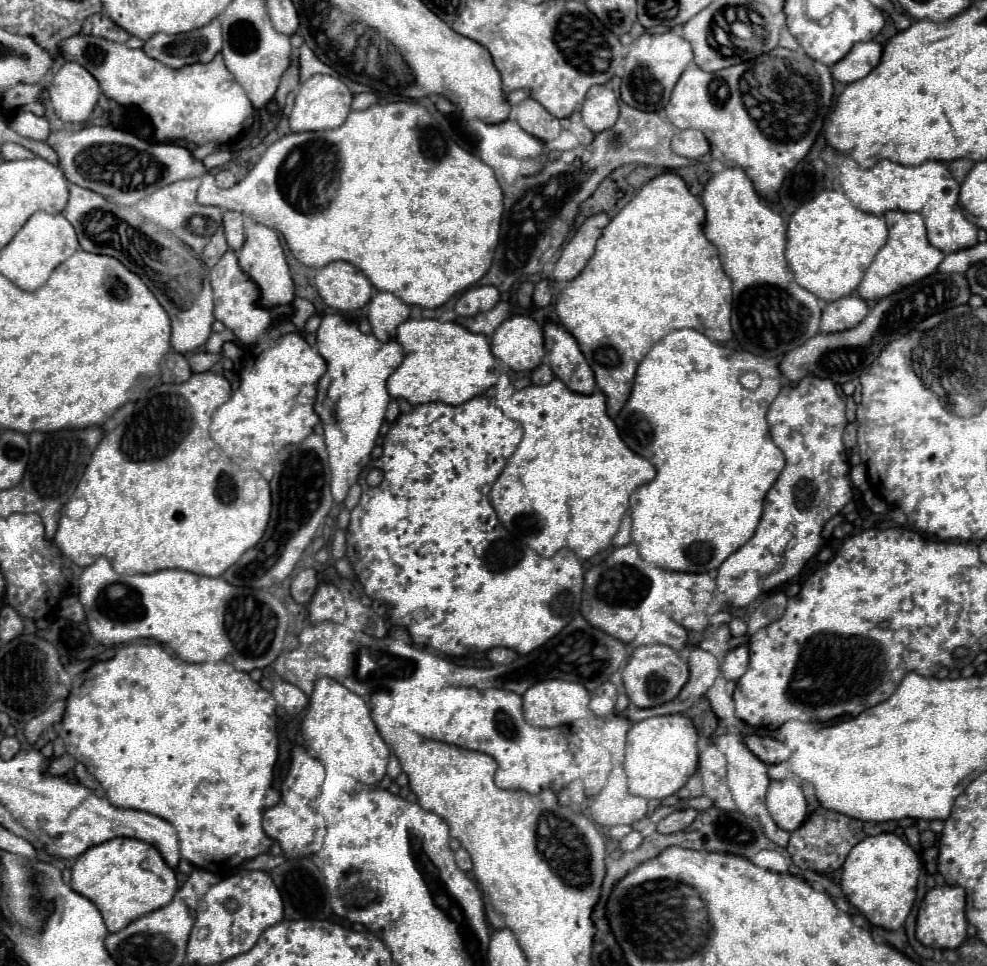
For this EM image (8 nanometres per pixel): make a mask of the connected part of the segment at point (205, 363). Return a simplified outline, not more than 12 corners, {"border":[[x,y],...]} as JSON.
{"border":[[192,353],[190,367],[208,371],[222,359],[220,353]]}

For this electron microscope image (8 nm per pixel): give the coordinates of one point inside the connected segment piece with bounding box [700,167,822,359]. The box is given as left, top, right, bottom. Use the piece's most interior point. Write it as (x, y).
(774, 315)

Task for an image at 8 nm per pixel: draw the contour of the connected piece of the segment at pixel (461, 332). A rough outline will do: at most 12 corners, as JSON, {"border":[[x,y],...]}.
{"border":[[408,319],[388,393],[462,405],[498,383],[486,337]]}

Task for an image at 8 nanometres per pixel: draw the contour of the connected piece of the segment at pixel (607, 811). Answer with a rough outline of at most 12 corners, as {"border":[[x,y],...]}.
{"border":[[618,767],[594,797],[598,825],[632,825],[648,801],[632,795]]}

